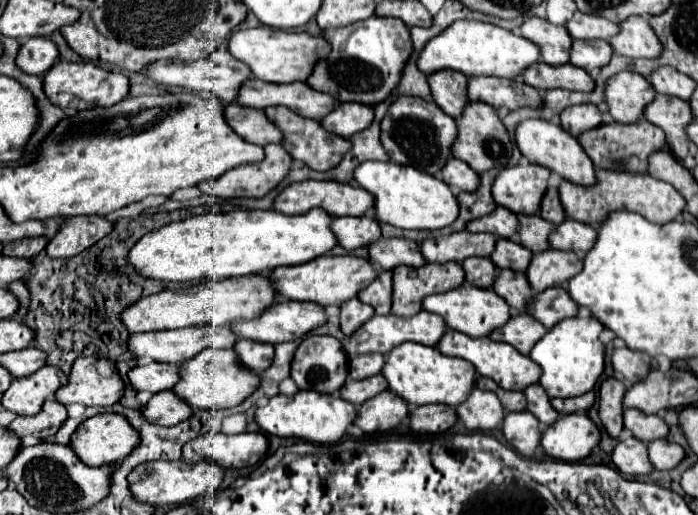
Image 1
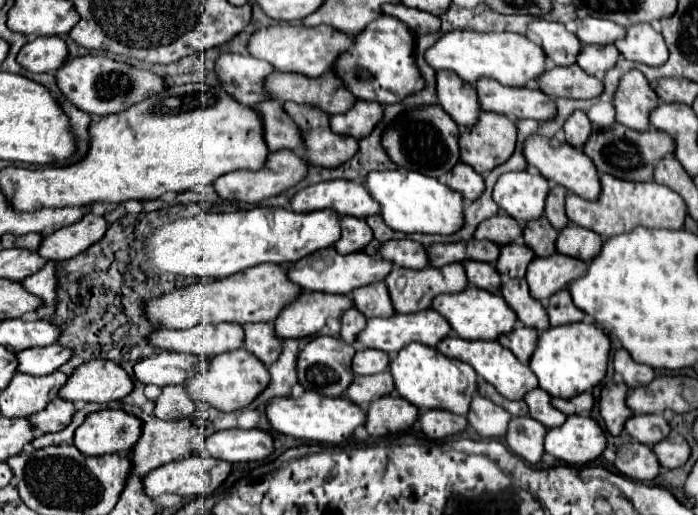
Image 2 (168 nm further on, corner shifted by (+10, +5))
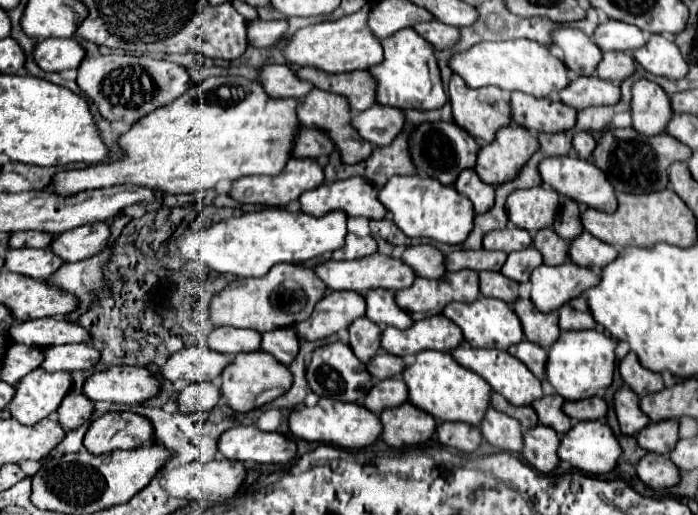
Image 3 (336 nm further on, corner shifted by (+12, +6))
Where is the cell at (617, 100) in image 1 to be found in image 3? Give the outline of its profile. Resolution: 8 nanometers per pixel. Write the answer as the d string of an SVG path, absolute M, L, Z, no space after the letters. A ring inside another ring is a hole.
M638 79L632 85L632 127L640 131L640 135L656 135L662 133L672 107L664 89L648 79Z

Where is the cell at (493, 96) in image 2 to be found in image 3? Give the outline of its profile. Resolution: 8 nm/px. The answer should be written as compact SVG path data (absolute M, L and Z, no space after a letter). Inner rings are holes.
M520 91L510 93L512 121L534 133L558 133L574 127L576 111L550 97L532 97Z

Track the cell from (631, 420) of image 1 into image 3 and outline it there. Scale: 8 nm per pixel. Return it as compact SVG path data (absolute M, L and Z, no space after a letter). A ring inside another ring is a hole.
M666 419L666 421L650 423L636 435L636 441L646 451L670 453L678 441L678 421Z

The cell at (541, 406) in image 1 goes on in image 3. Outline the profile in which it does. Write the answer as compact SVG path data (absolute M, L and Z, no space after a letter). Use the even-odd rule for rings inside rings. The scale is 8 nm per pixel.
M544 395L532 403L534 411L538 413L538 421L546 427L552 427L562 435L572 427L572 421L566 413L562 413L562 403L564 399L560 395Z

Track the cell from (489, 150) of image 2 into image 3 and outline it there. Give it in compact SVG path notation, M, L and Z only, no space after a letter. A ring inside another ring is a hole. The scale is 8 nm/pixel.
M506 125L496 131L492 143L480 147L474 169L484 183L498 185L514 179L536 149L534 133L520 125Z

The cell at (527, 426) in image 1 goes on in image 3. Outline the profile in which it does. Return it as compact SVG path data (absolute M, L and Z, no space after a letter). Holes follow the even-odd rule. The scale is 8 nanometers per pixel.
M538 425L524 431L524 447L522 457L540 473L550 473L558 465L558 449L560 435L550 427Z

